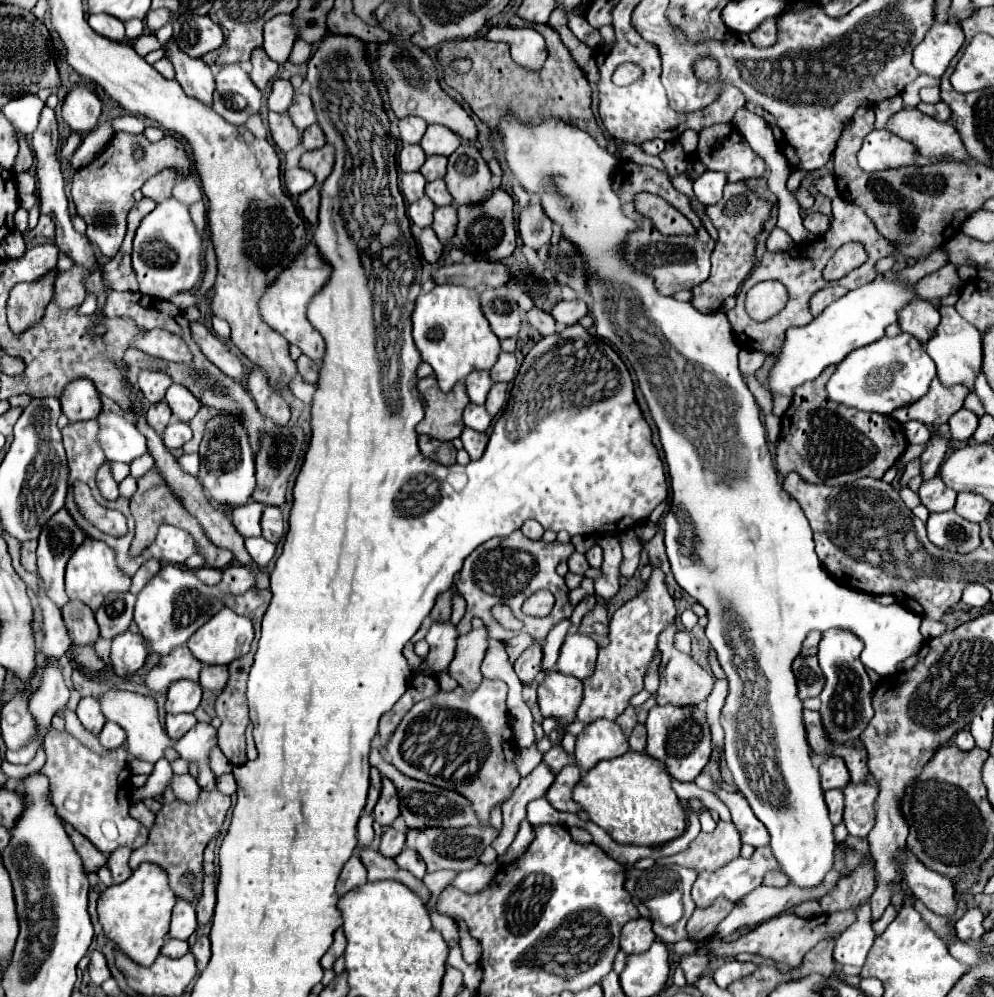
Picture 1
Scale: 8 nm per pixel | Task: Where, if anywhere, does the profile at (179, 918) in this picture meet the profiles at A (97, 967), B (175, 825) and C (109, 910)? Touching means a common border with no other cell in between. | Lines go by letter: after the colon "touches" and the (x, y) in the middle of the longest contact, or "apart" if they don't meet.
A: apart
B: touches (186, 900)
C: touches (170, 918)

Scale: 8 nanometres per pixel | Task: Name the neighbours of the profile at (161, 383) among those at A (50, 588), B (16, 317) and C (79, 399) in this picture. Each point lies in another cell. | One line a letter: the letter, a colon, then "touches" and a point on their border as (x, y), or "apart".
A: apart
B: apart
C: apart

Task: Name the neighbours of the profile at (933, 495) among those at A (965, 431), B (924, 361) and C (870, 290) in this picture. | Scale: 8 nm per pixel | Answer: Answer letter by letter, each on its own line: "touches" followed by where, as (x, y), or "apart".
A: apart
B: apart
C: apart

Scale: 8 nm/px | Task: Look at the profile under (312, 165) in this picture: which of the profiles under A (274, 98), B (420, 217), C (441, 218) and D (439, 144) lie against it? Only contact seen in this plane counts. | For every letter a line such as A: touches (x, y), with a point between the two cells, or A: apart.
A: apart
B: apart
C: apart
D: apart

